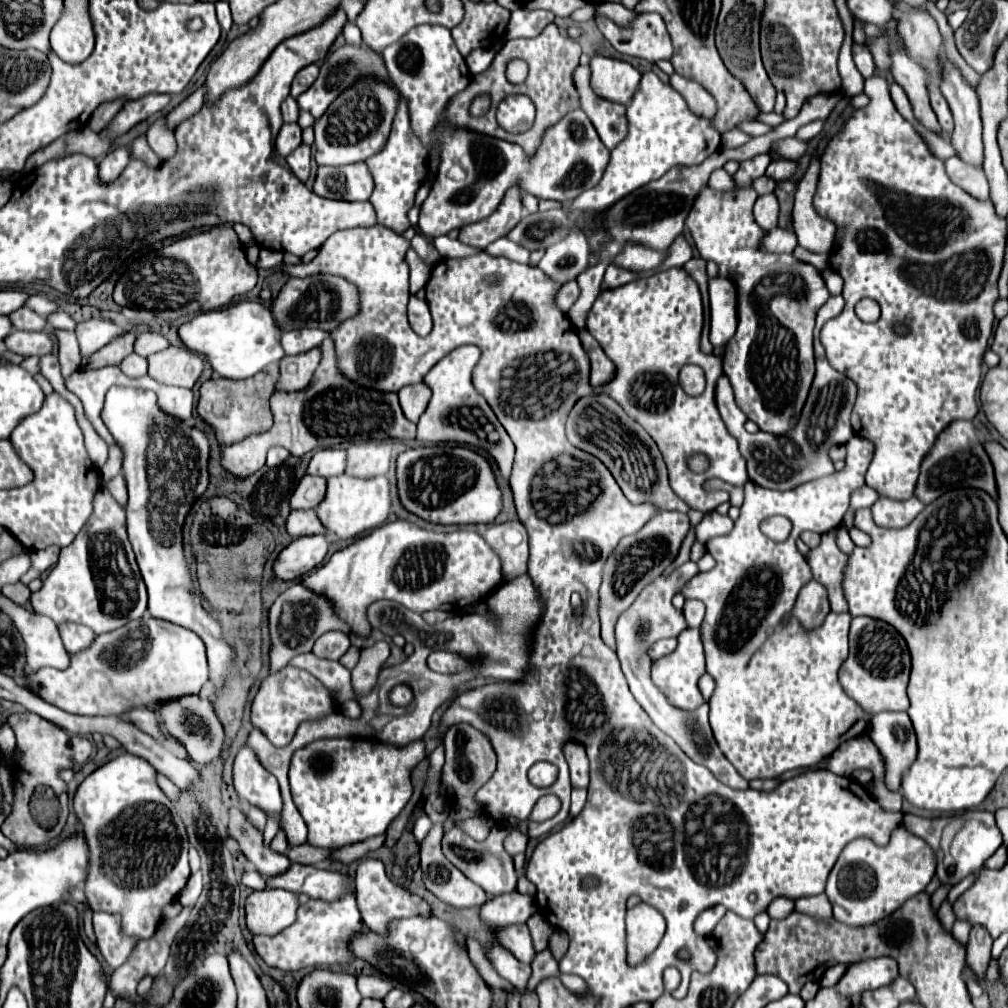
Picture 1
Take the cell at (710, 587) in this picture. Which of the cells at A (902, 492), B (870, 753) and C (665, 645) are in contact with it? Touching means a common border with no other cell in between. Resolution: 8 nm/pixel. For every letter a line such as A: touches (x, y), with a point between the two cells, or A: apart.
A: touches (872, 454)
B: touches (835, 749)
C: apart

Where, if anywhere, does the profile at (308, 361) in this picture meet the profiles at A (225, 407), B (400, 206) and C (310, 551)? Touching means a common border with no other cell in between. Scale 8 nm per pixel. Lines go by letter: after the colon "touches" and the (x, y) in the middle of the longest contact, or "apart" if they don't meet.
A: touches (278, 376)
B: apart
C: apart

